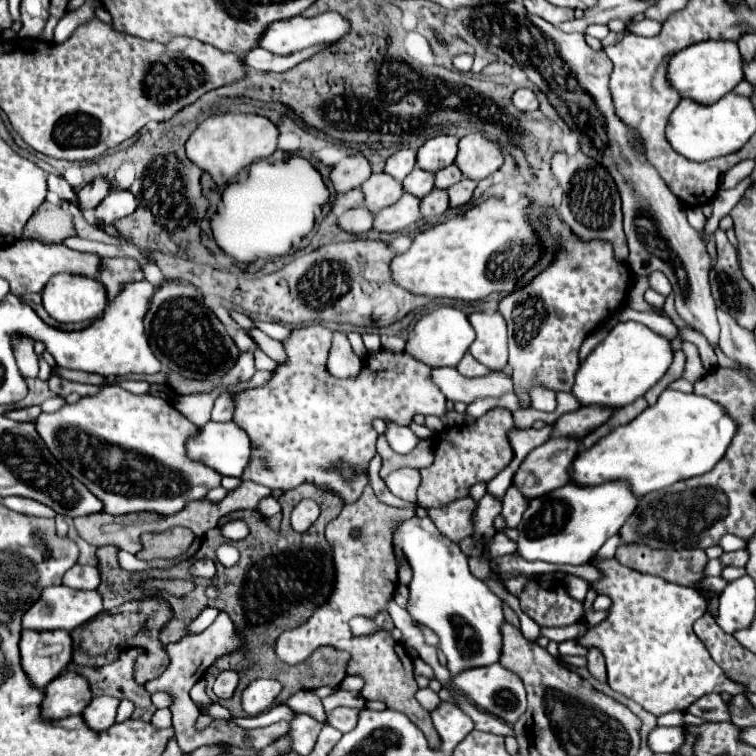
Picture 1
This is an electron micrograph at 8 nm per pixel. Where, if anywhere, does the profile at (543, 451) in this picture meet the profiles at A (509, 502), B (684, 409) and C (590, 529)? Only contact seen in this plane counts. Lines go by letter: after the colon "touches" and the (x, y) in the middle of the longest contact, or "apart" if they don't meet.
A: touches (521, 492)
B: touches (572, 464)
C: touches (550, 491)

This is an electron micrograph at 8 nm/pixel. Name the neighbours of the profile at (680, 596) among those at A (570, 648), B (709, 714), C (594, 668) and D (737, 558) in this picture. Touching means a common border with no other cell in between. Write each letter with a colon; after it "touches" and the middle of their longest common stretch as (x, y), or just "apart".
A: touches (581, 645)
B: touches (701, 697)
C: touches (604, 661)
D: apart

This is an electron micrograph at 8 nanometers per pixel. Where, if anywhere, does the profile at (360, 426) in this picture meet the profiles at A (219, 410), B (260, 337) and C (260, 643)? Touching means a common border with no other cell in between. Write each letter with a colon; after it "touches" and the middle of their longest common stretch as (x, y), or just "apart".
A: touches (233, 407)
B: touches (284, 353)
C: touches (320, 487)

